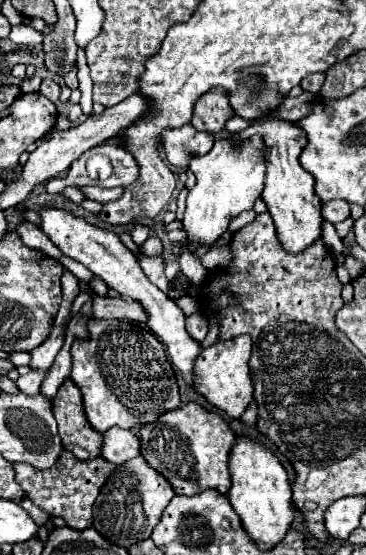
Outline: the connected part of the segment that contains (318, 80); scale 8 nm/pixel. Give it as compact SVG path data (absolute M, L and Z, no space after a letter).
M324 72L308 74L300 84L302 84L302 88L304 88L304 90L308 90L308 92L316 94L316 92L320 92L320 88L322 88L322 84L324 84Z

